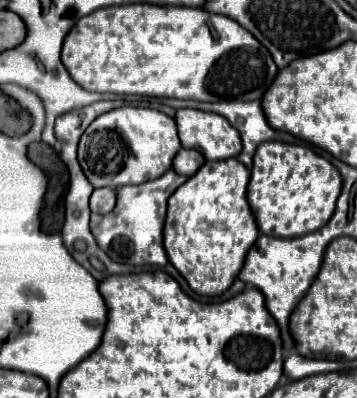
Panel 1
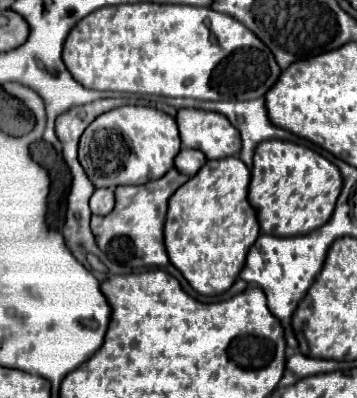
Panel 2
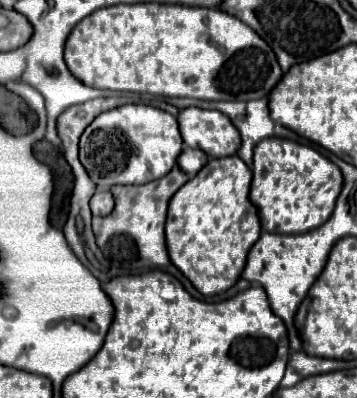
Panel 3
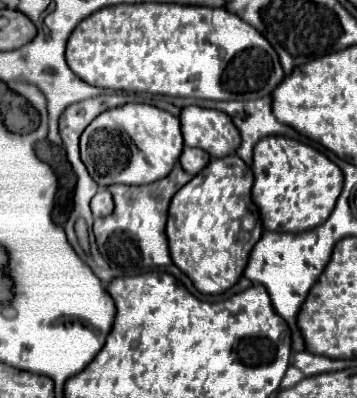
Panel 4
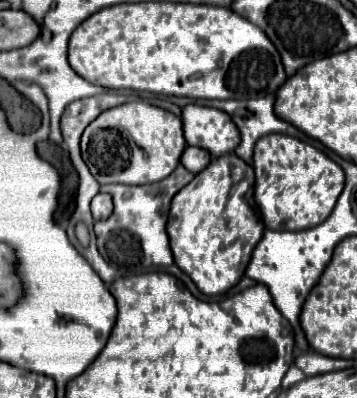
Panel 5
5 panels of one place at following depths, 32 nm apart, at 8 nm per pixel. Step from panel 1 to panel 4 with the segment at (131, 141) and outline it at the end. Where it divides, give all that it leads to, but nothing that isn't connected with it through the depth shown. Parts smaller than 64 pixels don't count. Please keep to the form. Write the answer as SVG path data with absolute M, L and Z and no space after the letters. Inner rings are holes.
M124 104L98 116L80 138L80 154L100 188L110 184L150 184L172 172L184 148L180 120L148 104Z

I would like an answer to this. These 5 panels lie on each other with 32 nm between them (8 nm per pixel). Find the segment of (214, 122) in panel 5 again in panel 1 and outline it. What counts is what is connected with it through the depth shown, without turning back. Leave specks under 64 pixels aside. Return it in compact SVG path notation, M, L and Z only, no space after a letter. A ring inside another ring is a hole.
M178 110L176 124L184 148L196 148L206 160L224 160L238 156L242 140L236 128L220 114L202 110Z

